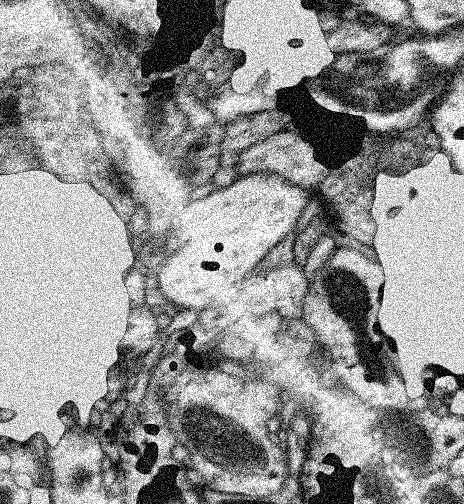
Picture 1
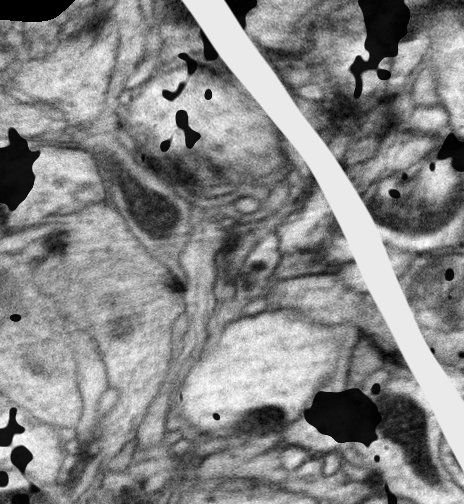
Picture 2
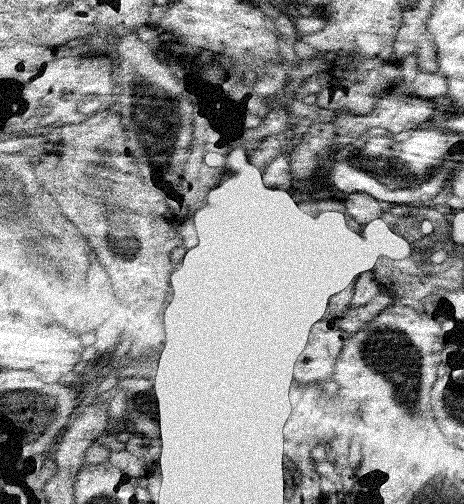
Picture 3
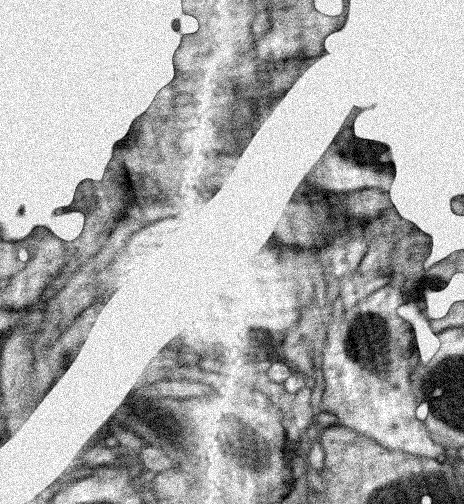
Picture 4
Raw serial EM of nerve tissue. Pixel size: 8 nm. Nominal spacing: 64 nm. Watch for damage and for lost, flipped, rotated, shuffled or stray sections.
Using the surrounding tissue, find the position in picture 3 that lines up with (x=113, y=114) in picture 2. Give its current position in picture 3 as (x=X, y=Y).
(x=144, y=14)

